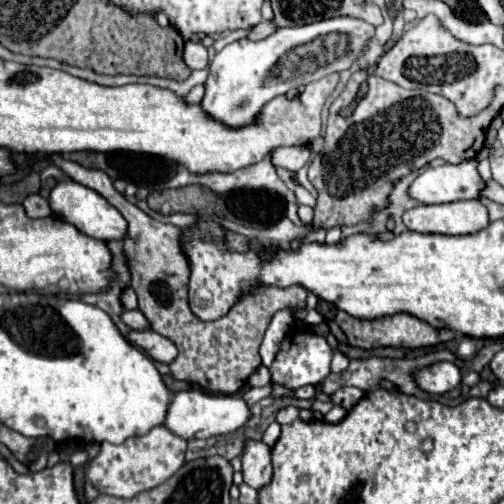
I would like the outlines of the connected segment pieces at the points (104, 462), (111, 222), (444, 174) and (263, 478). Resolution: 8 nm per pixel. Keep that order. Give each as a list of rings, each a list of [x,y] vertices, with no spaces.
[[[158,425],[150,429],[146,435],[130,437],[122,445],[112,445],[108,441],[100,443],[98,455],[88,463],[86,477],[100,493],[130,499],[170,479],[184,465],[184,453],[186,439],[176,437],[166,425]]]
[[[60,181],[52,189],[48,201],[50,201],[50,207],[58,219],[72,223],[74,227],[78,227],[88,237],[94,237],[98,241],[120,241],[120,239],[128,237],[128,221],[120,215],[120,211],[116,207],[112,207],[100,193],[88,189],[80,183]]]
[[[478,159],[462,163],[444,163],[440,167],[426,167],[410,185],[410,197],[420,203],[452,203],[460,199],[478,199],[486,183],[478,169]]]
[[[246,439],[242,453],[242,473],[244,483],[254,489],[262,489],[272,479],[272,463],[270,463],[270,447],[264,441]]]

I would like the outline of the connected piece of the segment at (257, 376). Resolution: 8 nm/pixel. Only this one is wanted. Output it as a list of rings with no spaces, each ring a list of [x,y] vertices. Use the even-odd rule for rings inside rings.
[[[260,365],[248,379],[250,387],[262,387],[262,385],[268,385],[268,383],[270,383],[270,371],[264,365]]]

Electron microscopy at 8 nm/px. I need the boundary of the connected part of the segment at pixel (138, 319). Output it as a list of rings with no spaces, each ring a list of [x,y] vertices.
[[[134,309],[134,311],[122,311],[120,319],[130,329],[148,329],[148,321],[146,321],[146,317],[138,309]]]

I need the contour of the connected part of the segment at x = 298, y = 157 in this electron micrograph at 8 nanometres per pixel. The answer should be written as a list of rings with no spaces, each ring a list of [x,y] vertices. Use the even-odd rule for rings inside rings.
[[[276,147],[272,153],[272,165],[284,167],[288,171],[302,169],[310,159],[308,147]]]

